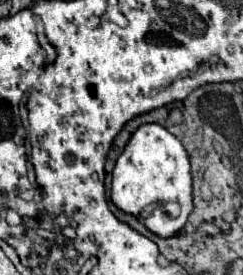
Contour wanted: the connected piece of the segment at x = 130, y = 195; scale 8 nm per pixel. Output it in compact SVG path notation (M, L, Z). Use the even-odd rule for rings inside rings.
M157 123L141 125L131 135L113 169L111 201L115 203L115 207L137 217L157 237L169 239L183 229L185 219L193 211L191 191L193 191L191 161L181 141L175 135L171 135L163 125ZM165 201L181 201L181 215L177 219L169 219L163 213L161 205Z

